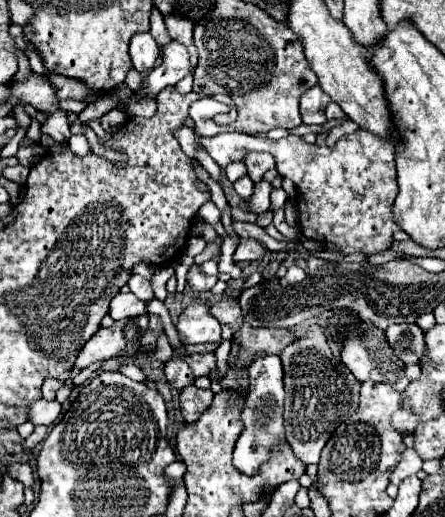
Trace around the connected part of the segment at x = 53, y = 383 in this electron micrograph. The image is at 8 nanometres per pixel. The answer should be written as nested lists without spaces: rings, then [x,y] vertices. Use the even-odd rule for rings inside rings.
[[[46,380],[44,384],[42,384],[42,398],[44,400],[54,400],[56,398],[56,390],[60,388],[60,386],[64,386],[64,382],[60,382],[60,380]]]

